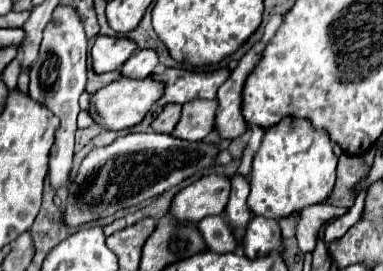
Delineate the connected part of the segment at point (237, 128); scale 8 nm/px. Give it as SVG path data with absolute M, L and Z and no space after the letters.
M255 48L249 50L217 92L219 106L215 112L215 130L223 140L235 140L247 130L245 120L241 118L241 86L245 84L249 70L253 70L257 64L259 56L261 54L255 52Z

